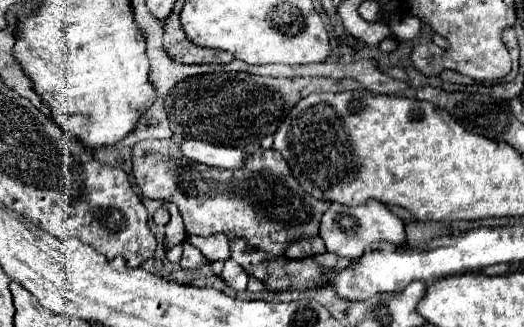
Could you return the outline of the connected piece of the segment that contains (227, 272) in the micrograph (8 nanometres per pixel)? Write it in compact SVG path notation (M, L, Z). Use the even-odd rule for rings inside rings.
M226 260L224 262L224 270L220 274L220 278L234 290L246 290L248 284L248 274L242 270L242 266L238 266L238 262L234 260Z

